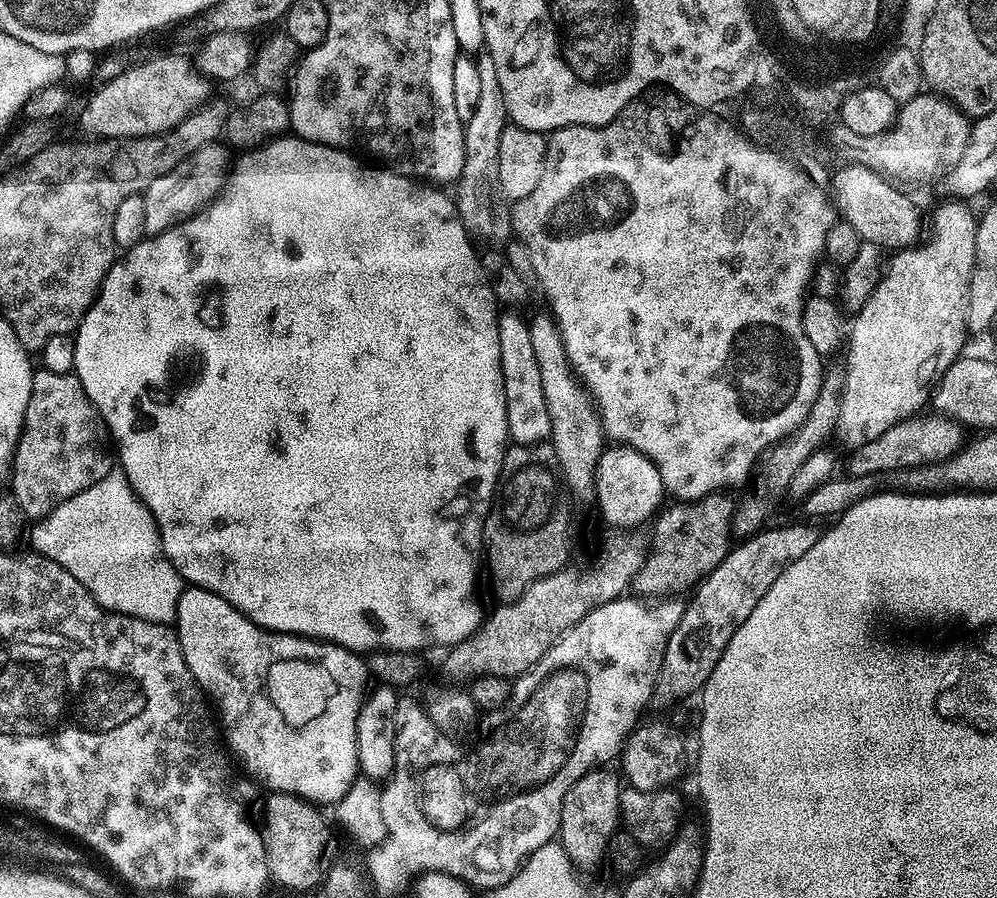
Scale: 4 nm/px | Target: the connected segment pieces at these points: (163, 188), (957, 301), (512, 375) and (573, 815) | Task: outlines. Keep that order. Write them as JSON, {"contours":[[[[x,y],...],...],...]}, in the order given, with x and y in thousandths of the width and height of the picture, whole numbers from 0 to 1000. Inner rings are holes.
{"contours":[[[[221,158],[203,163],[203,167],[179,180],[179,185],[171,189],[171,194],[162,194],[162,198],[154,198],[154,203],[146,207],[146,212],[142,215],[146,225],[145,264],[156,263],[159,258],[165,258],[169,254],[182,249],[190,241],[196,241],[216,219],[227,199],[227,186],[231,180],[228,168],[230,169],[230,166]]],[[[955,220],[952,227],[941,228],[939,237],[935,241],[935,255],[932,258],[930,255],[929,262],[918,274],[902,277],[896,284],[899,286],[896,290],[894,286],[890,291],[877,327],[873,327],[873,332],[869,332],[869,341],[865,341],[865,345],[858,349],[856,356],[859,357],[855,361],[855,371],[852,374],[850,371],[849,374],[849,388],[851,383],[853,396],[848,415],[848,438],[846,440],[846,452],[844,454],[843,474],[841,478],[842,489],[847,489],[851,497],[873,492],[877,488],[881,488],[881,483],[889,483],[889,479],[893,479],[893,474],[904,472],[906,468],[916,467],[922,460],[919,458],[926,450],[930,451],[932,449],[933,438],[936,435],[943,415],[949,413],[964,393],[968,391],[967,378],[972,378],[973,374],[971,369],[971,329],[973,327],[973,305],[977,301],[977,261],[979,259],[980,242],[977,239],[977,236],[975,241],[974,234],[967,227],[970,226]]],[[[518,345],[501,349],[499,390],[504,408],[504,430],[508,443],[508,470],[514,494],[544,494],[554,484],[552,457],[548,457],[548,443],[544,439],[544,416],[536,400],[536,384],[532,382],[532,363]]],[[[595,853],[588,862],[584,862],[584,866],[574,872],[564,893],[560,939],[566,943],[568,951],[579,964],[600,961],[602,952],[609,948],[611,935],[619,930],[624,869],[612,856],[610,853]]]]}

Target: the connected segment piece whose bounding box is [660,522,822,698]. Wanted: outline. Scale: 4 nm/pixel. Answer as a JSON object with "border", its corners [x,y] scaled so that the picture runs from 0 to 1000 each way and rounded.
{"border":[[[806,582],[763,590],[739,605],[728,622],[701,649],[684,693],[672,710],[662,747],[665,765],[670,765],[675,776],[690,777],[693,771],[701,772],[705,767],[716,742],[720,742],[720,733],[724,733],[732,710],[736,710],[744,693],[752,688],[756,675],[764,670],[768,657],[780,648],[780,639],[784,639],[788,630],[796,630],[796,626],[800,626],[800,621],[804,621],[804,617],[809,617],[820,604],[823,589],[818,589],[817,582]]]}

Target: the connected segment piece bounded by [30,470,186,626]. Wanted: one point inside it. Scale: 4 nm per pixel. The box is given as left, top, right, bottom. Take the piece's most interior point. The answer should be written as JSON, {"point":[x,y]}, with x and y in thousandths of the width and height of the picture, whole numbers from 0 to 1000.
{"point":[106,598]}

